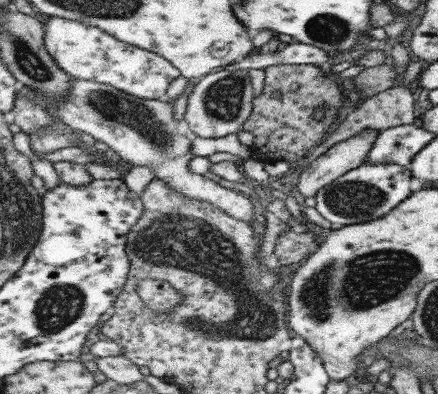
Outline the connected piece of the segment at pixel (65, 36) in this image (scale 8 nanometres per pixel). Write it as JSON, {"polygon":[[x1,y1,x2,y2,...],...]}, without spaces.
{"polygon":[[50,17,45,23,45,46,49,55,71,78,106,84,143,99,163,99,169,84,179,78,179,69,156,52,118,41,91,23]]}

